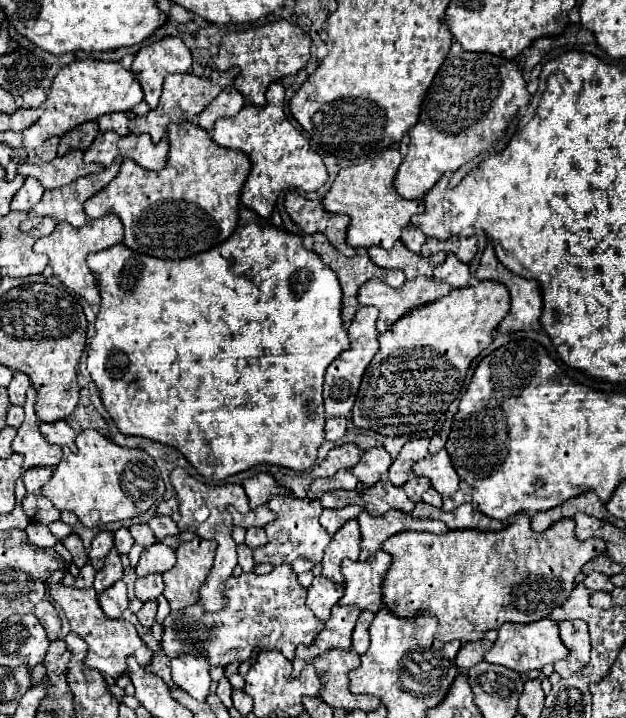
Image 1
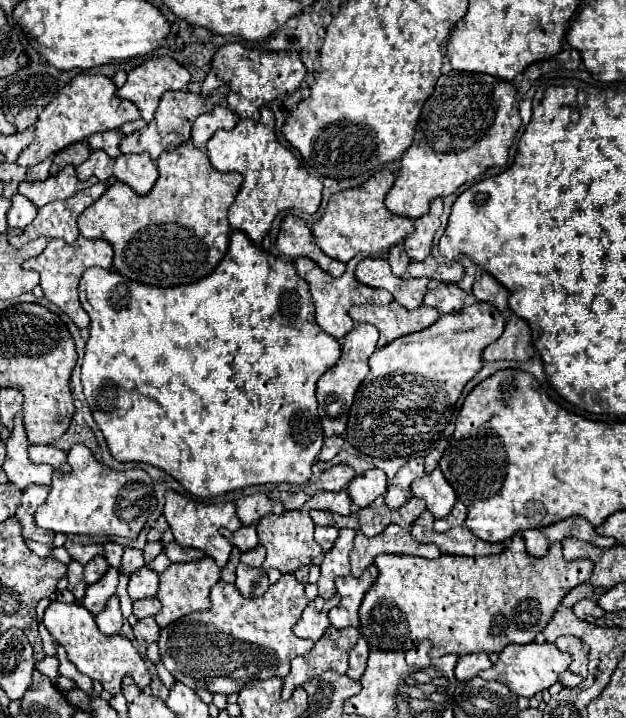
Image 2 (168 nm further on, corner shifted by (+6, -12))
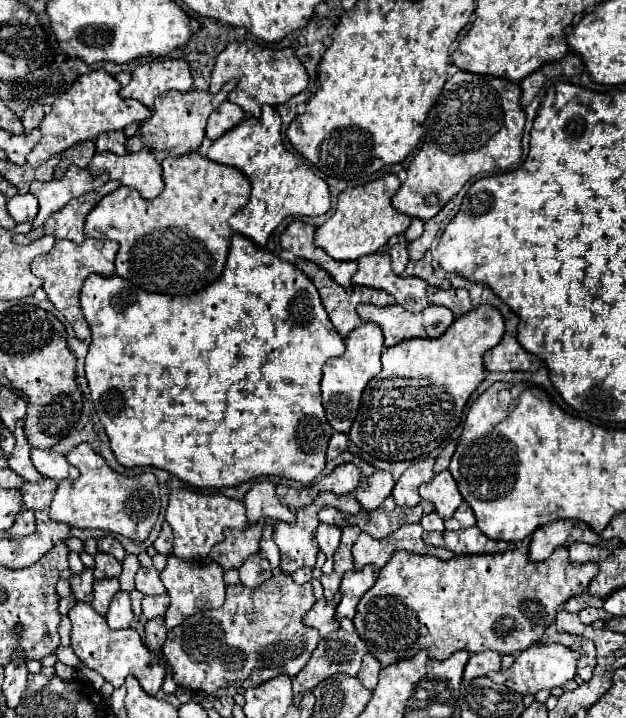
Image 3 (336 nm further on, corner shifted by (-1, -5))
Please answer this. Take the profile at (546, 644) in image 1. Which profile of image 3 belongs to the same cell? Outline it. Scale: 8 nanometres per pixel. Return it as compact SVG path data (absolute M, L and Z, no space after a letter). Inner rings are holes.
M534 643L528 649L524 649L516 661L510 665L510 669L502 669L498 673L490 673L494 683L502 683L516 693L522 695L536 695L540 689L554 689L562 687L566 681L576 677L576 661L578 661L578 651L558 645L558 643Z

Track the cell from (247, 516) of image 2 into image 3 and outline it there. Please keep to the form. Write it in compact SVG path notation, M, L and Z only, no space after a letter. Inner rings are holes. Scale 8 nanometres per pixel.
M270 481L256 483L244 497L248 523L258 523L260 519L274 519L274 521L294 521L296 515L280 503L276 497L276 487Z

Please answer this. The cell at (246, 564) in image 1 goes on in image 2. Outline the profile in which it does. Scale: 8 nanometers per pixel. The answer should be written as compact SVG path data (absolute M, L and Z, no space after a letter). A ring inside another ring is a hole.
M239 562L237 566L237 580L235 580L237 590L241 592L243 598L255 598L261 596L267 588L267 572L263 568L251 568L243 562Z

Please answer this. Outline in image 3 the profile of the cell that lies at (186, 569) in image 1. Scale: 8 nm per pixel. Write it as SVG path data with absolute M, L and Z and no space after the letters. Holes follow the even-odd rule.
M170 555L168 565L162 571L162 583L170 595L170 607L164 615L166 627L172 629L172 627L180 625L186 617L194 615L196 611L218 609L224 603L224 589L226 589L222 575L224 575L224 569L216 561L210 561L206 565L198 565L194 561L184 561L176 555Z

